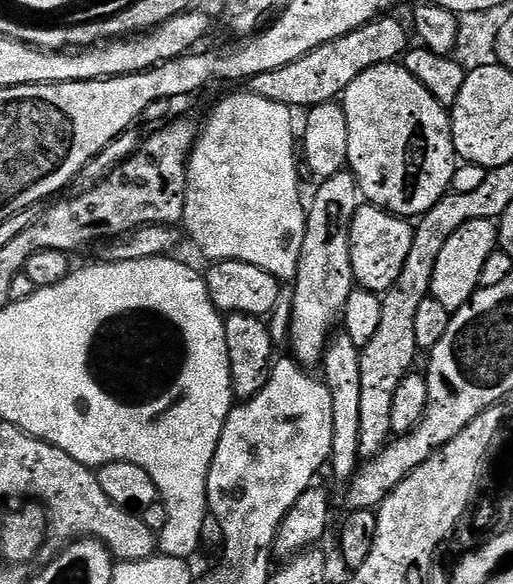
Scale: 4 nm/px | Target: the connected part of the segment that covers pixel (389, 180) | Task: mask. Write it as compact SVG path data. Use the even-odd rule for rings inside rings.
M403 63L375 64L370 70L358 74L358 78L354 78L354 82L350 82L350 86L346 86L342 97L342 107L346 114L346 127L350 130L347 167L350 169L352 175L355 176L356 185L360 187L361 197L367 203L374 204L378 208L383 208L385 212L390 212L394 216L419 218L424 213L429 212L451 189L458 157L456 155L456 147L452 141L452 121L449 109L445 105L439 104L430 94L430 90L426 90L426 86L422 86L422 82L418 82L418 78L414 78L414 74L410 74L404 69Z

